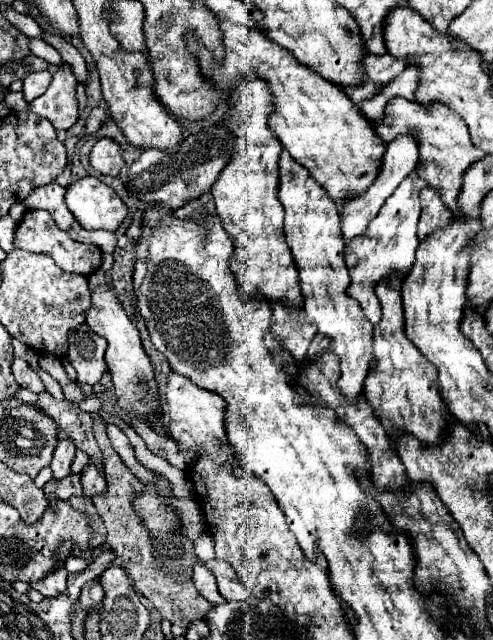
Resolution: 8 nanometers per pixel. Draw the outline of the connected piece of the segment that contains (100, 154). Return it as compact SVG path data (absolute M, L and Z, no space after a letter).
M100 138L90 152L90 164L94 170L98 170L100 174L108 174L108 176L118 176L124 160L122 160L122 150L120 146L110 140L110 138Z

